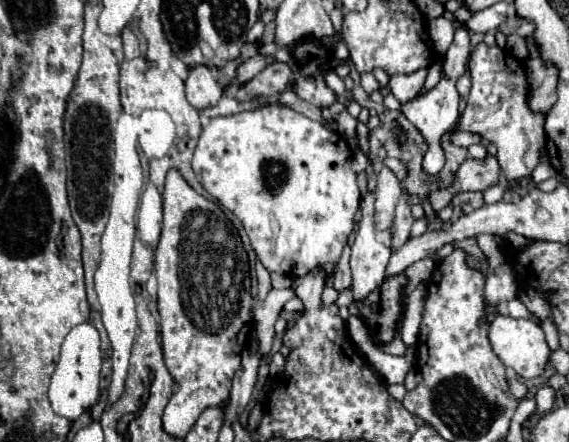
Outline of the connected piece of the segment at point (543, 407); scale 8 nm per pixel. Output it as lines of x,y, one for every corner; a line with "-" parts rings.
547,385
541,387
541,389
537,391
535,401
537,401
537,409
535,409
535,413
537,413
537,415
545,415
545,413
551,411
551,407
553,407
553,389
547,387

